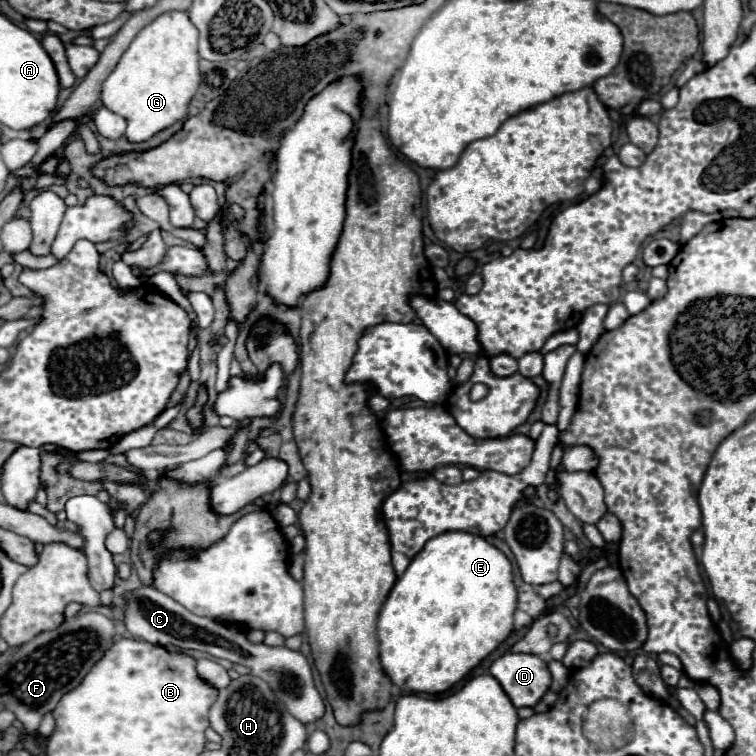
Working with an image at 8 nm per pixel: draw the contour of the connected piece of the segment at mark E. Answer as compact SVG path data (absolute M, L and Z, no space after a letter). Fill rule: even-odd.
M442 533L412 559L376 617L382 667L408 693L444 693L506 641L514 609L516 587L506 555L480 535Z

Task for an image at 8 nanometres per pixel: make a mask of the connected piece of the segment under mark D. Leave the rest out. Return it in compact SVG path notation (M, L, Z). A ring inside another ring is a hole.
M506 653L492 663L490 675L498 679L516 709L534 707L550 687L550 671L536 655Z

